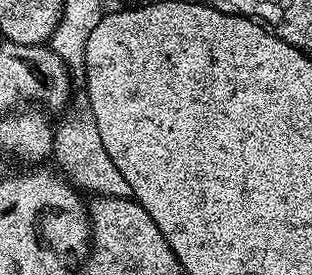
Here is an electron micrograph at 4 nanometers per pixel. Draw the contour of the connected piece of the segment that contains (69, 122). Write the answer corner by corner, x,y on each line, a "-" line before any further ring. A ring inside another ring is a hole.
85,91
72,94
68,107
62,114
63,121
54,126
54,145
52,147
52,162
63,177
76,188
91,195
115,196
130,198
132,196
129,183
113,165
109,153
101,144
101,135
97,133
97,121
93,115
89,97

